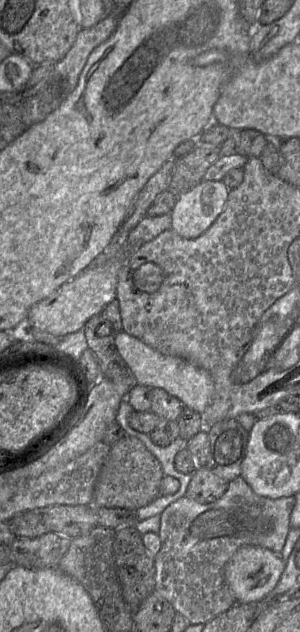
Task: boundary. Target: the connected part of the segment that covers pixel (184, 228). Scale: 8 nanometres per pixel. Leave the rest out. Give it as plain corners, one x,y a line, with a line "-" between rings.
204,180
177,197
171,229
186,239
199,237
224,210
229,191
222,180

